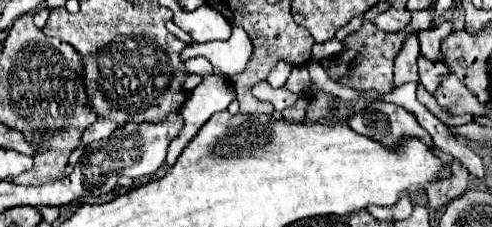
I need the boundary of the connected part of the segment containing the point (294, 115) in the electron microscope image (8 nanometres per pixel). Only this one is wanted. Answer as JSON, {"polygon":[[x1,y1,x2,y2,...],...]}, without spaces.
{"polygon":[[302,96,292,107,287,108,281,112,282,117,284,120,287,120,289,122,302,123,305,119,307,106,308,98]]}

